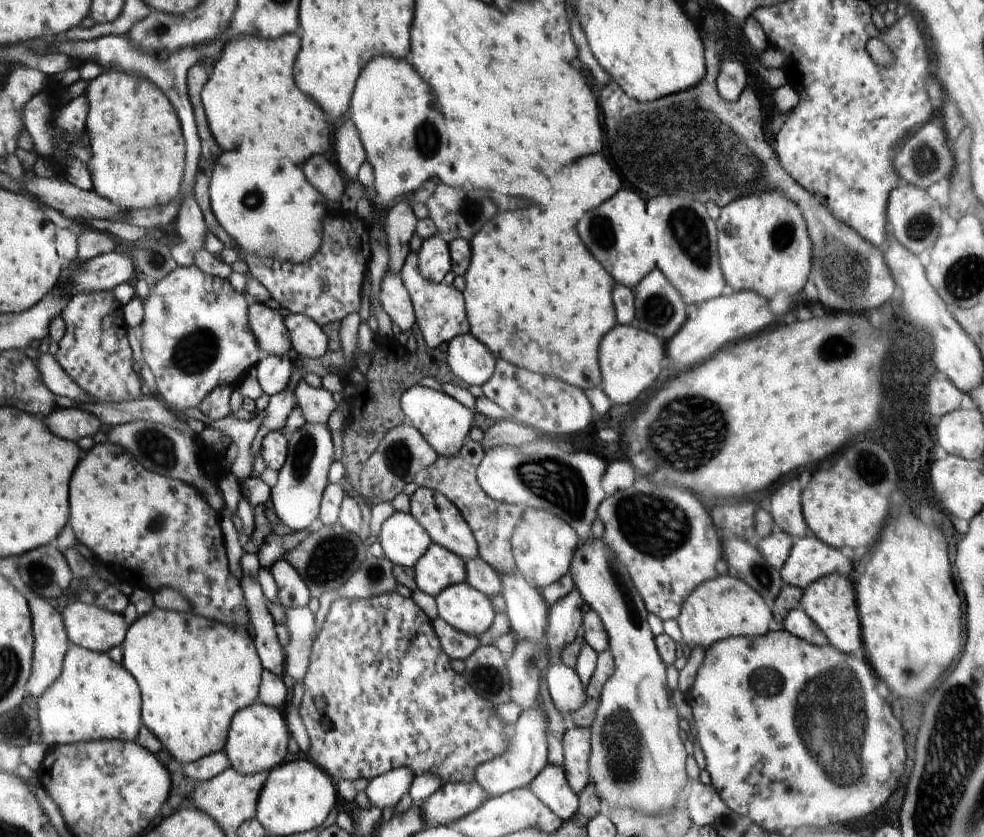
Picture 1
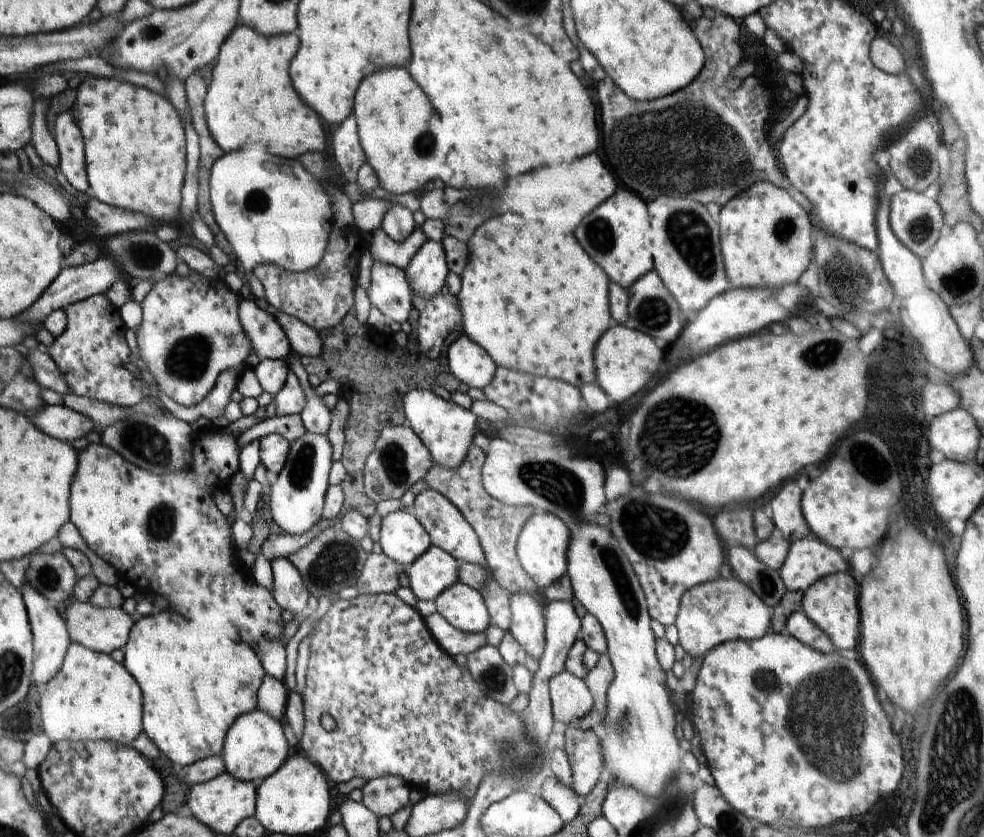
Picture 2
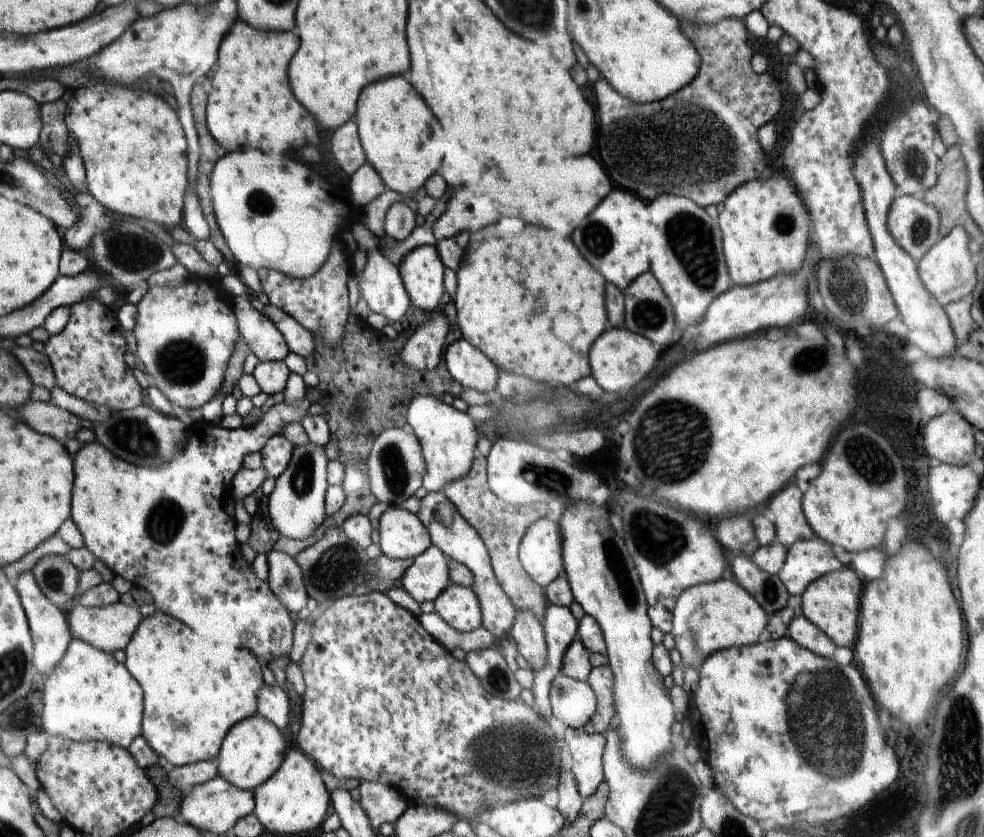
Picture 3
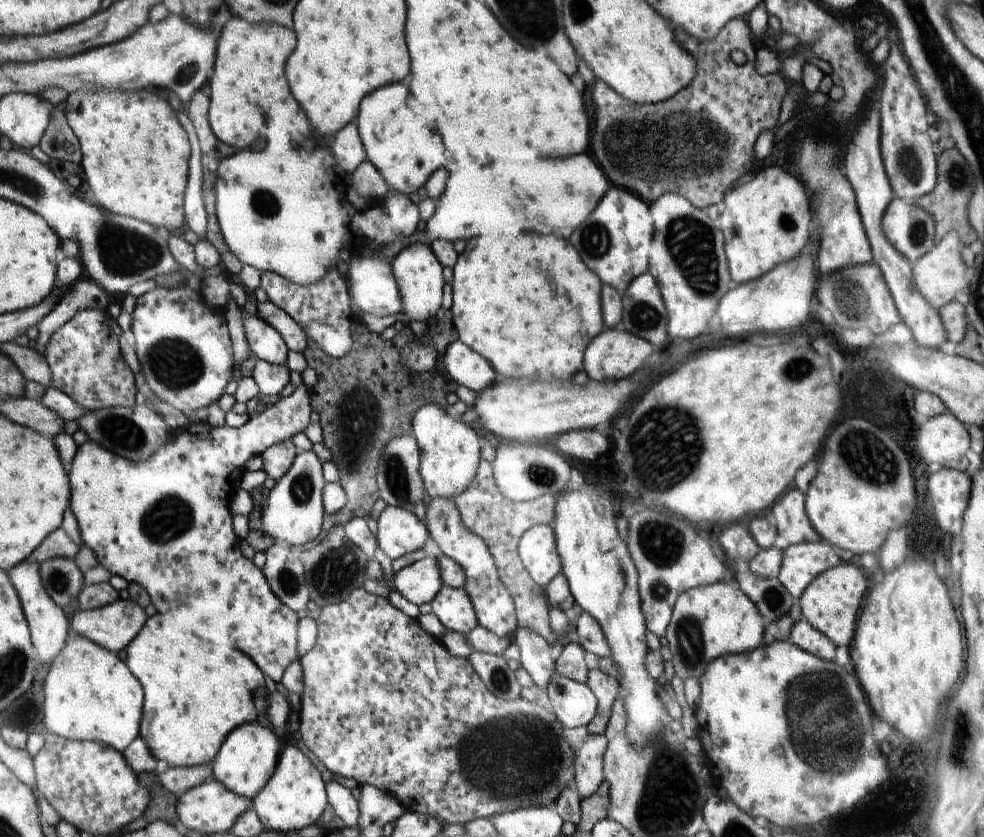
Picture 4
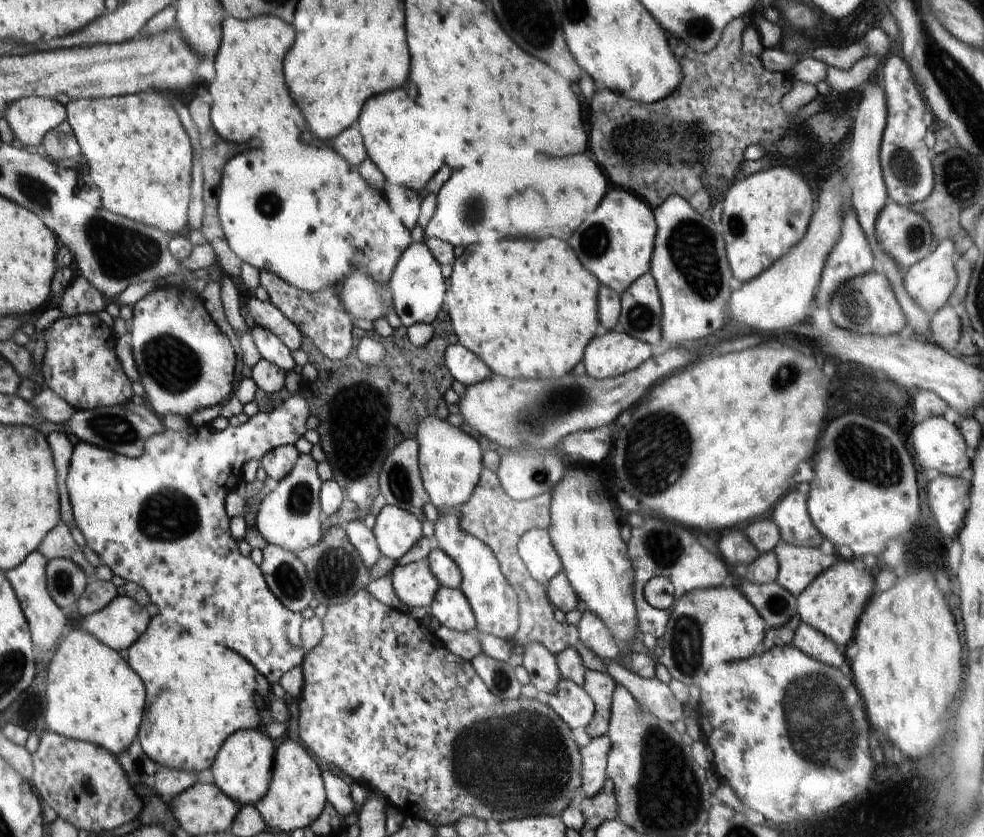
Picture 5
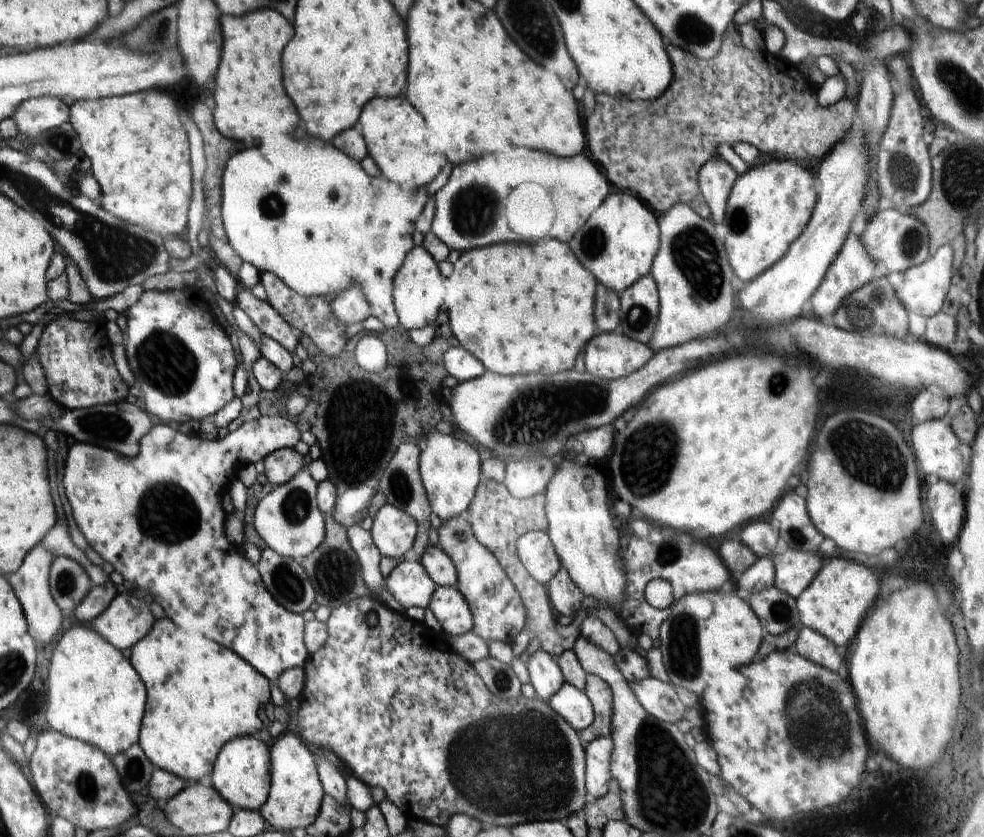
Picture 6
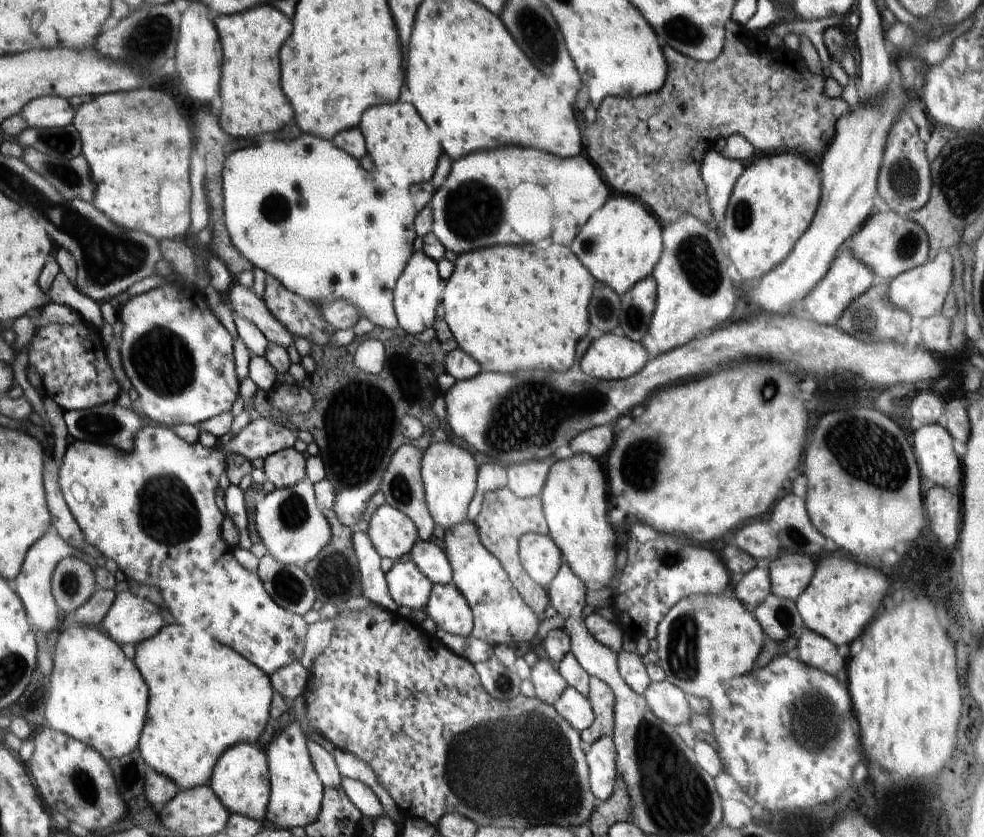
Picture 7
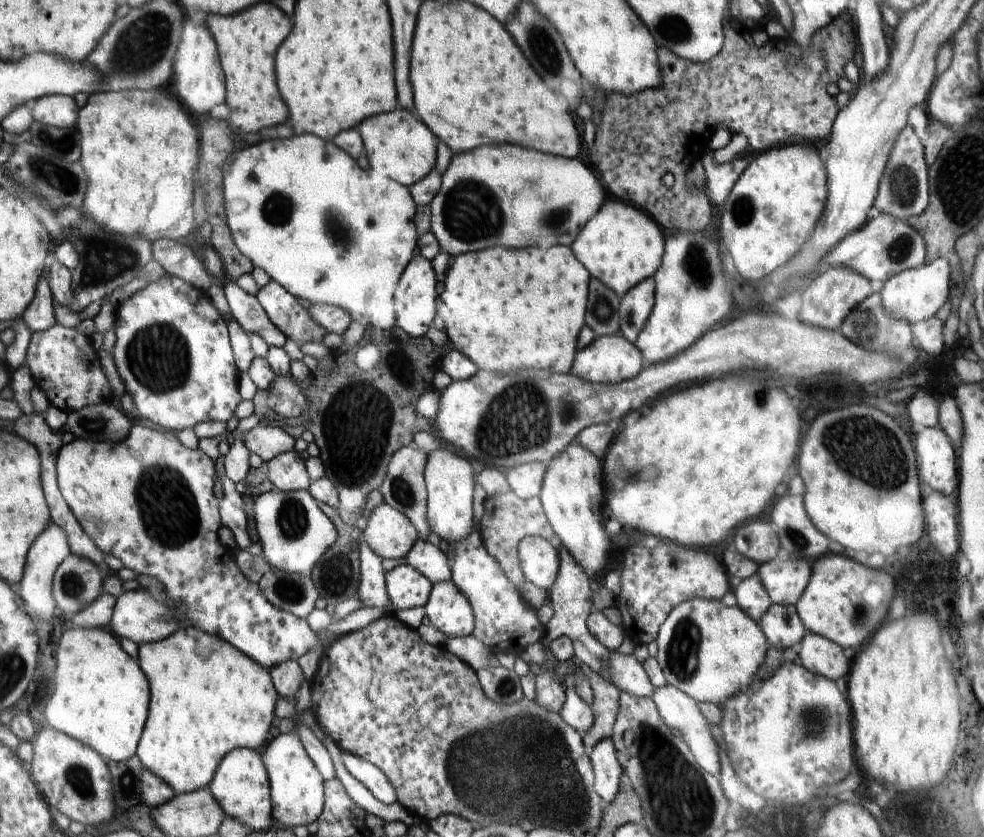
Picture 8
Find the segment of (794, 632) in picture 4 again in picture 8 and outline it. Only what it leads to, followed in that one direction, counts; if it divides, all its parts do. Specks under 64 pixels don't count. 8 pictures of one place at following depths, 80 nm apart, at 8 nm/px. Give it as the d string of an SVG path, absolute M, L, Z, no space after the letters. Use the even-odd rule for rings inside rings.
M807 632L798 646L800 664L810 672L829 677L835 683L848 674L848 660L838 643Z

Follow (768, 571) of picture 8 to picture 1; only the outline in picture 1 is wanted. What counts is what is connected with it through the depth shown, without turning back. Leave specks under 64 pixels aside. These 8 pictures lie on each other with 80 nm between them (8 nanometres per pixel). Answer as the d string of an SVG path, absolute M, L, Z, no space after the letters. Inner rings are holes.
M803 536L794 539L788 558L784 566L780 569L784 582L795 587L800 587L802 590L808 586L812 586L816 580L822 578L824 575L838 573L848 576L850 570L852 570L850 560L844 558L838 550L830 548L830 545L827 545L825 541L821 541L816 536Z

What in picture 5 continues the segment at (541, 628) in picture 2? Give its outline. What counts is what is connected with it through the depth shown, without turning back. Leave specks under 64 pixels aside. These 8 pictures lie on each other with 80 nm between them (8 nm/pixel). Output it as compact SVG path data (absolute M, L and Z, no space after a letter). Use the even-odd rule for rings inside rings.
M530 643L524 647L522 664L529 671L534 686L540 694L551 693L562 678L557 657L540 643Z

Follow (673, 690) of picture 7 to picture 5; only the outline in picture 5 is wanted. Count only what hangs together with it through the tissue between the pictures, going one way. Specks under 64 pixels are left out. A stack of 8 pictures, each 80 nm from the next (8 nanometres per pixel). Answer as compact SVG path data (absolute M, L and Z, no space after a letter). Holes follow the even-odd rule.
M606 661L607 673L625 686L630 694L640 702L645 711L670 723L683 717L684 706L670 691L670 687L656 677L646 679L626 670L622 664Z

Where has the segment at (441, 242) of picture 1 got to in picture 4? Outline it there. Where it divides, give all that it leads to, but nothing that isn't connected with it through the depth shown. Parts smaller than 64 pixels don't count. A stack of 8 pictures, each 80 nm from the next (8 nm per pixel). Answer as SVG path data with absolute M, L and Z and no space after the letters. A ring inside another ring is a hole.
M414 243L404 247L390 262L393 275L397 279L398 288L401 291L401 312L399 318L404 326L409 325L413 320L421 323L428 323L429 318L436 315L442 304L442 263L433 252L430 245Z

